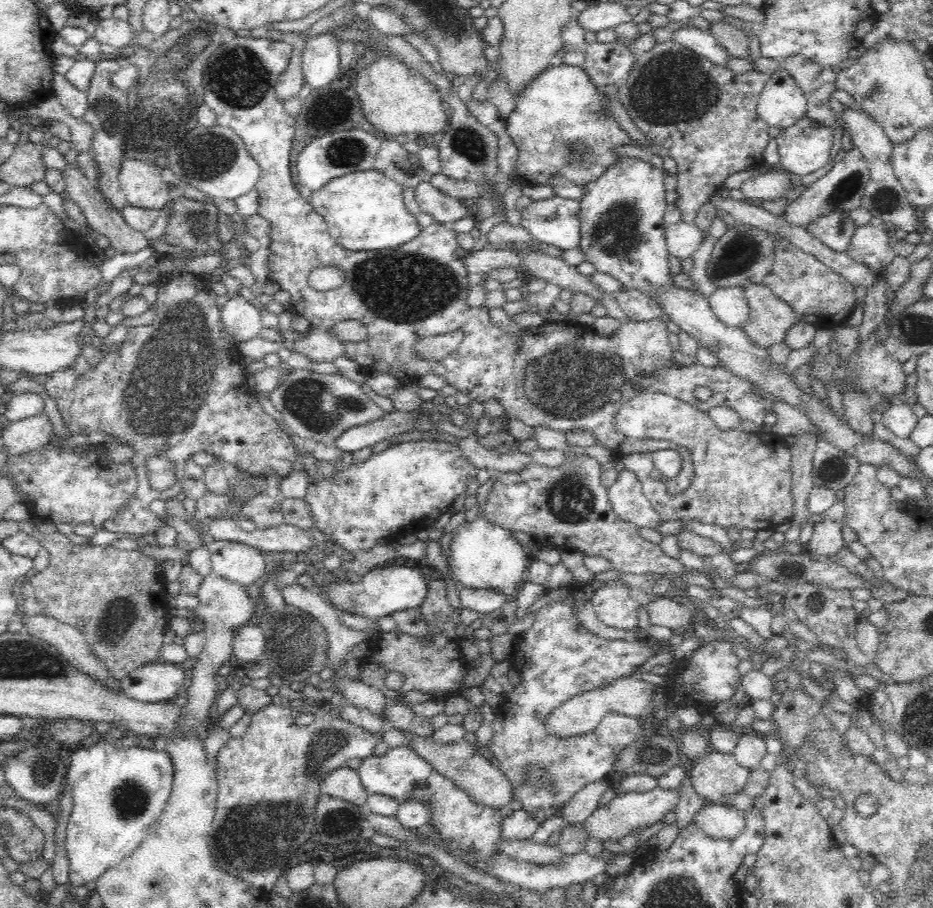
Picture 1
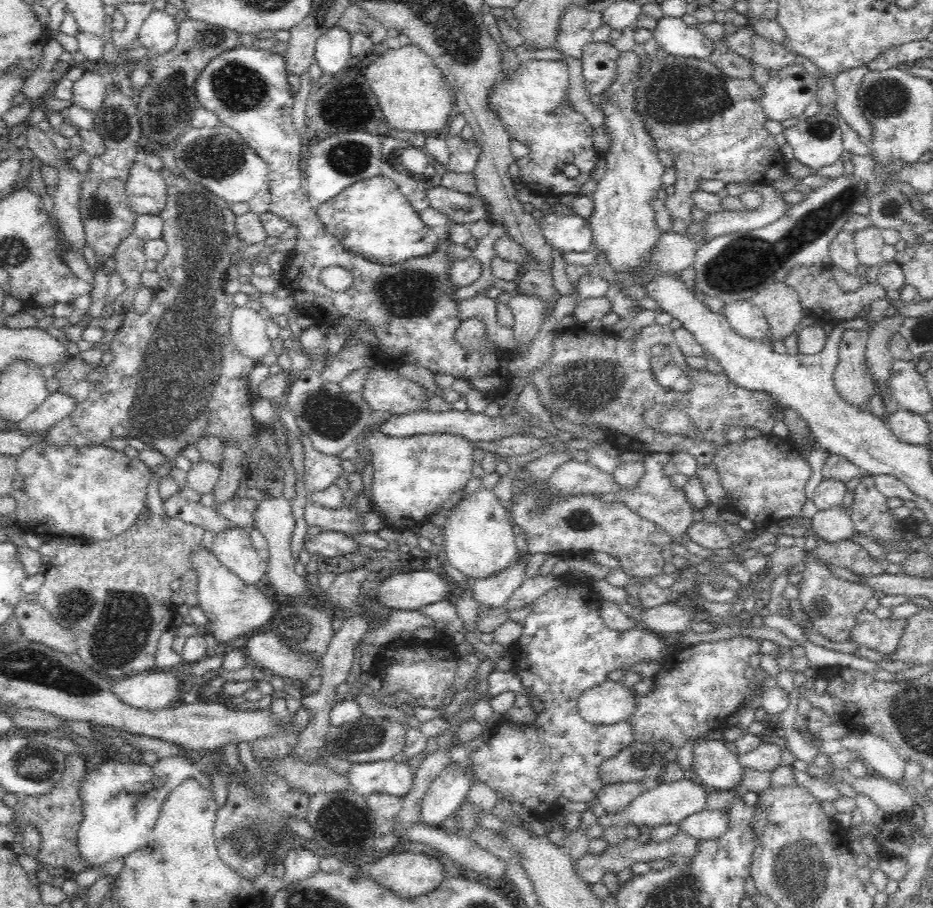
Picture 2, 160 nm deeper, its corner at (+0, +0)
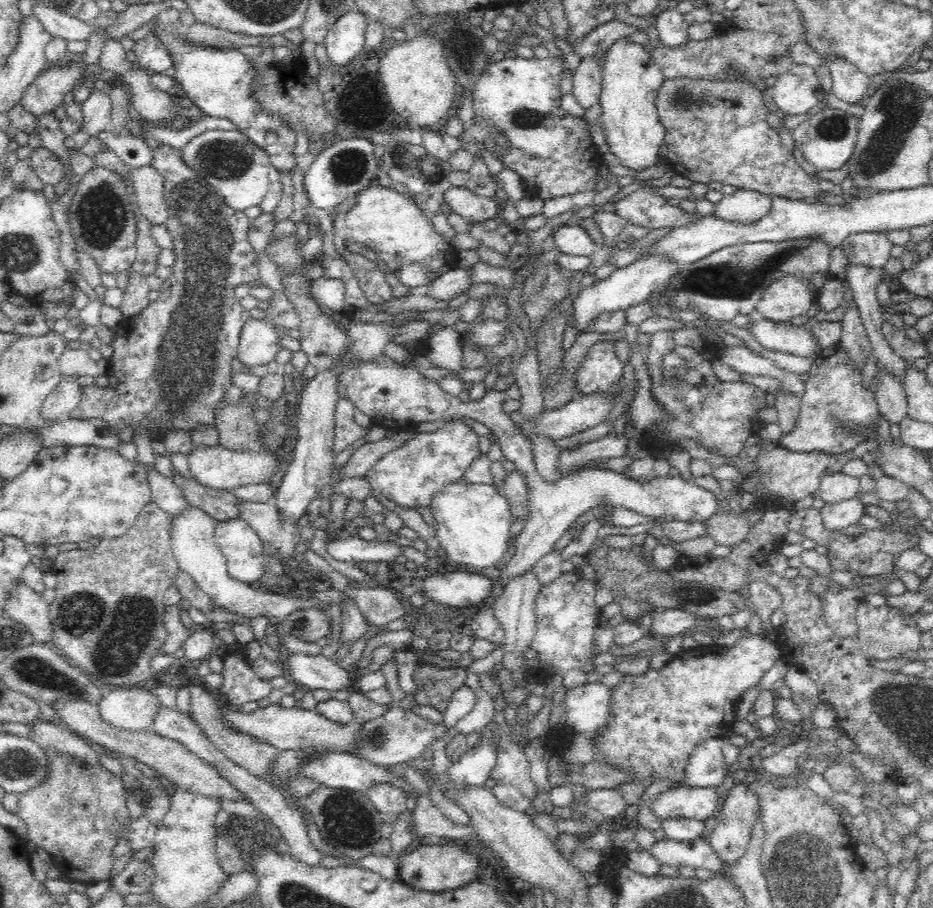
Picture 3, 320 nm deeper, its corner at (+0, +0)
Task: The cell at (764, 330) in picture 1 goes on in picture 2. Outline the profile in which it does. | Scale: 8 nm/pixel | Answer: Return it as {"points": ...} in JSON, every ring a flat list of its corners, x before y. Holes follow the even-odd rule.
{"points":[[784,280,762,287,754,294,750,301,754,306,762,310,764,318,769,322,769,334,771,334,772,341,775,339,782,340,790,335,790,333,797,328,800,319,805,314,798,292]]}

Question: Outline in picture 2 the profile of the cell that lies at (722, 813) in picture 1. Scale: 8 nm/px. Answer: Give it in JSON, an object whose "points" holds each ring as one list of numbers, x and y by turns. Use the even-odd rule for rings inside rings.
{"points":[[704,809,697,815,684,818,677,825,678,830,682,833,695,838,697,841,703,841,722,836,726,826,728,826,728,817,724,812]]}

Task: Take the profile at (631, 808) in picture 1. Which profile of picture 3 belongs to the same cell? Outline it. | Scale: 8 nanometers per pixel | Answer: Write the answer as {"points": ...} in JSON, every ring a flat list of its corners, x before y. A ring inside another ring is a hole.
{"points":[[678,786,661,792,651,801,657,818,693,818,704,822,713,817,718,806,718,792,714,786,690,788]]}

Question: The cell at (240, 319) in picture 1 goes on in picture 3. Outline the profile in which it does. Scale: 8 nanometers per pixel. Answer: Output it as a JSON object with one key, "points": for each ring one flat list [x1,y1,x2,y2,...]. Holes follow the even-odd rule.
{"points":[[252,316,241,330,239,347,235,357,236,370,249,370,250,368,256,368,256,366,268,364,275,360,274,356,280,349,281,344,273,323,262,317]]}

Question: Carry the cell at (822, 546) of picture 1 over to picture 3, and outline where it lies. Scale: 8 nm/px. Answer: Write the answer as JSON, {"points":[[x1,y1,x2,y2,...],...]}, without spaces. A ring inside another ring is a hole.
{"points":[[859,496,840,502,826,503,820,508,824,526,830,530,842,530,847,526,858,523,860,516,864,515,865,505]]}

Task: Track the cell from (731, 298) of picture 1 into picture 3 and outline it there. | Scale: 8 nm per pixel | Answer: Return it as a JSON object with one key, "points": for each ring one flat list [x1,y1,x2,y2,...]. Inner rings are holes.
{"points":[[763,318,755,321,749,329,766,350,785,352,813,360,820,356,822,348,818,346,811,331,804,326,777,323]]}

